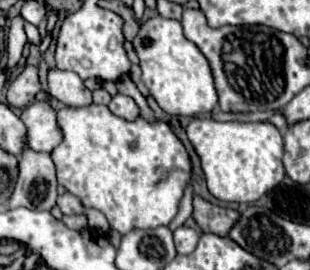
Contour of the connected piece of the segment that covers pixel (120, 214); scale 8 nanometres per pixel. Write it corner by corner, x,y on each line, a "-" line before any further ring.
96,104
82,108
60,108
56,112
56,122
62,130
62,142
52,150
52,160
58,170
58,184
80,198
86,208
104,212
110,226
120,234
128,234
132,228
158,228
170,224
190,180
192,164
186,148
166,122
146,122
144,118
138,118
136,122
124,122
122,118
116,118
108,106

